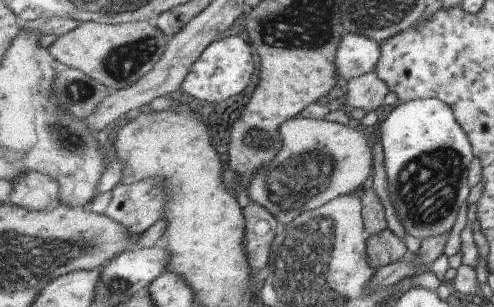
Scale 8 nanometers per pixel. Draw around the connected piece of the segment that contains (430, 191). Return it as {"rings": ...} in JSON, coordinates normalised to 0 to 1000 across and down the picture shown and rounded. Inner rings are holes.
{"rings":[[[846,322],[814,336],[783,371],[769,414],[767,453],[777,498],[775,534],[789,658],[820,756],[850,782],[909,765],[927,710],[931,671],[947,645],[953,616],[947,603],[947,534],[960,511],[951,459],[913,349],[887,322]]]}

